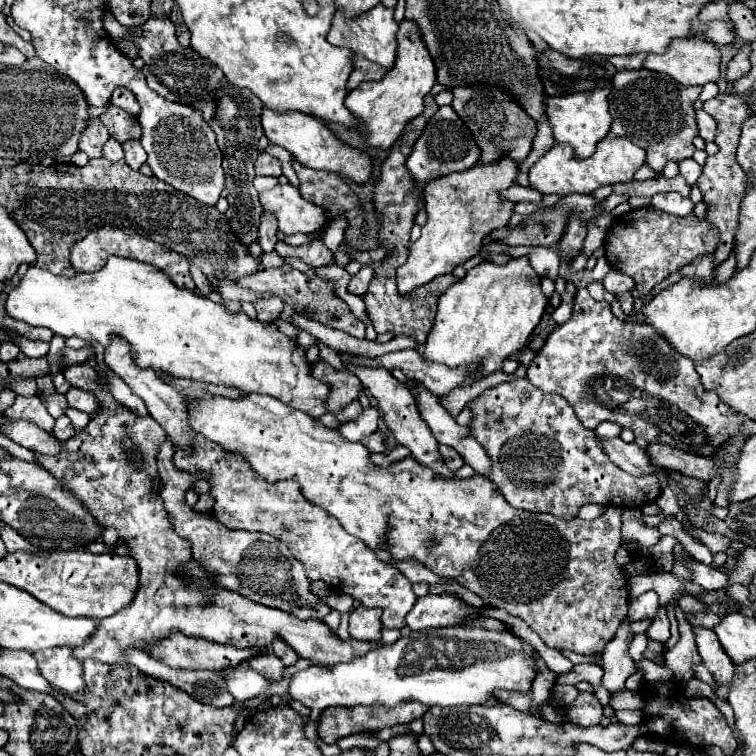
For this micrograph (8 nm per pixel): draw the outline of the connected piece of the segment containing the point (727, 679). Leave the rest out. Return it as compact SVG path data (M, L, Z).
M693 628L693 634L695 634L695 644L699 650L699 656L703 658L703 664L707 666L707 670L713 674L715 682L719 684L717 696L721 700L727 700L731 680L735 674L735 664L725 654L723 646L717 640L717 634L711 628Z

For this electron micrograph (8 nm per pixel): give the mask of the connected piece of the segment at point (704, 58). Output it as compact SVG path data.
M687 38L687 40L673 40L665 54L649 54L645 60L645 68L653 72L667 74L681 82L683 86L703 86L707 82L719 82L721 78L721 52L705 40Z

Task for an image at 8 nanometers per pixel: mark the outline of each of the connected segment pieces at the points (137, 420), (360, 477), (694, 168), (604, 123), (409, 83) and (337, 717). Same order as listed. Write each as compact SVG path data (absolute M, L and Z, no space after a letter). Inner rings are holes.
M89 364L67 366L63 370L65 380L79 390L93 394L99 402L97 414L91 416L89 424L65 440L65 454L43 456L35 452L37 464L41 464L49 474L53 474L65 488L85 502L87 510L101 522L101 528L115 528L119 538L127 544L129 556L139 564L141 572L141 590L131 606L123 608L111 618L99 622L93 638L85 646L73 650L75 658L85 660L93 658L105 664L125 664L125 650L137 648L147 650L165 638L173 628L187 636L201 636L211 642L231 644L235 648L257 648L271 646L273 636L279 634L285 642L301 656L309 658L315 664L333 664L347 662L373 650L373 646L383 646L383 642L365 642L349 638L341 640L325 622L299 620L291 614L285 614L277 608L267 608L251 602L241 594L233 594L215 586L211 596L205 596L199 588L185 586L179 578L173 578L175 566L189 562L191 546L185 538L179 538L167 520L163 500L159 496L159 472L157 472L157 446L165 442L163 428L151 416L137 416L127 406L113 400L111 392L97 382L97 372ZM129 432L137 440L137 448L143 454L143 466L137 470L133 464L125 462L125 450L119 444L119 436Z
M205 394L195 400L187 398L187 404L191 428L207 440L221 444L225 450L243 454L259 478L267 482L295 480L307 500L325 508L349 534L371 546L373 552L381 544L387 544L395 560L413 558L437 576L457 580L481 596L487 606L523 618L551 648L577 654L603 652L627 616L627 576L615 562L621 546L623 508L607 506L605 514L597 520L585 522L573 518L567 522L551 514L535 514L509 506L497 486L479 474L467 480L457 476L437 478L433 470L425 470L411 456L381 468L371 462L371 452L363 444L345 442L337 430L323 426L309 414L293 410L271 396L247 394L245 398L231 400Z
M693 158L683 160L683 162L679 162L679 174L687 180L689 186L695 186L697 178L701 176L701 166Z
M611 86L605 90L589 90L585 94L569 94L569 96L553 96L547 98L547 116L553 126L553 136L557 142L571 144L575 148L577 158L589 158L595 152L599 140L603 140L611 130L611 114L607 96Z
M403 20L399 24L397 34L399 50L397 50L397 62L387 72L387 76L379 82L361 82L355 90L349 92L345 106L353 112L353 116L359 120L361 126L359 132L367 134L367 144L375 148L391 148L393 142L401 136L403 128L409 120L417 118L423 112L423 98L431 92L431 88L437 82L437 70L433 64L433 58L421 38L421 30L415 22Z
M401 702L401 706L353 706L353 710L331 706L321 714L319 738L327 744L335 744L339 738L355 732L377 732L387 726L409 724L421 718L425 710L427 706L421 706L421 702Z

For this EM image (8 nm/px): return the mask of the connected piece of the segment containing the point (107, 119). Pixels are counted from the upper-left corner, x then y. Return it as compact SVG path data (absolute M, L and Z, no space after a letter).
M111 106L105 114L101 114L101 122L107 126L109 136L121 144L141 138L141 124L137 122L137 116L125 110L117 110L115 106Z

